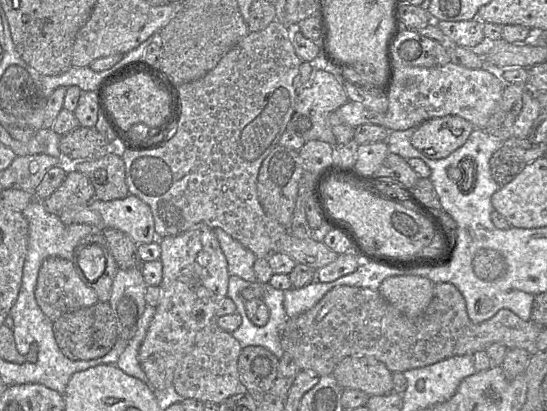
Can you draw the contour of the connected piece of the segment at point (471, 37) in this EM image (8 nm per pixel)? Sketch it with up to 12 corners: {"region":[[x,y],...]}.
{"region":[[438,21],[456,45],[472,49],[485,40],[484,22]]}

